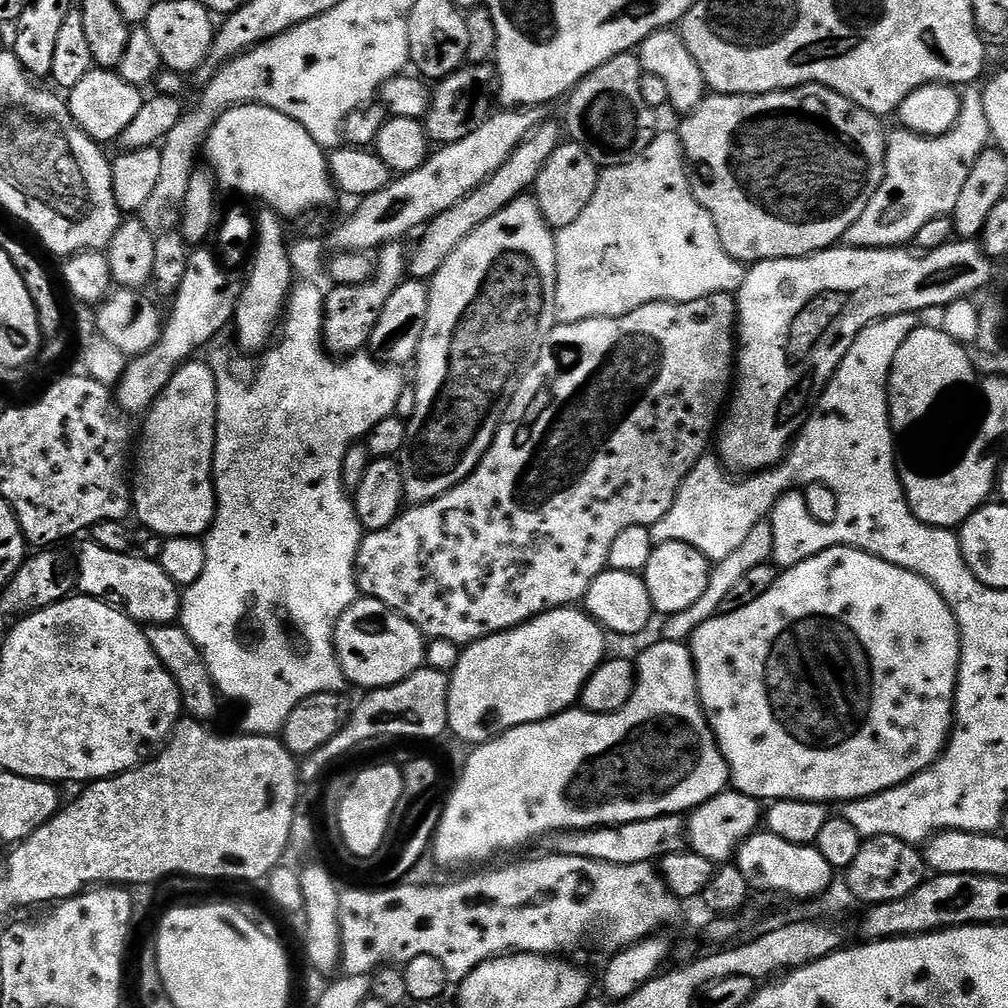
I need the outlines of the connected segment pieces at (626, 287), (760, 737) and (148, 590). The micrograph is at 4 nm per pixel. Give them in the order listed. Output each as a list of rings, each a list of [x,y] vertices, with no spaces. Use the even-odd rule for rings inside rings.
[[[657,131],[650,146],[641,156],[635,156],[630,162],[619,164],[613,168],[601,171],[600,181],[594,190],[594,198],[590,198],[590,206],[570,222],[570,226],[559,229],[556,237],[556,319],[561,324],[573,324],[590,318],[606,318],[607,316],[621,316],[630,314],[638,306],[646,306],[650,302],[669,300],[675,304],[694,302],[698,298],[706,298],[710,294],[735,293],[744,281],[746,271],[745,265],[739,260],[730,258],[718,238],[718,230],[710,218],[710,214],[696,201],[692,193],[692,181],[688,175],[686,161],[684,159],[684,147],[680,141],[679,131],[664,132]]]
[[[854,547],[832,548],[807,558],[800,565],[783,569],[777,575],[774,586],[770,586],[762,598],[750,602],[750,606],[742,606],[742,610],[720,612],[698,626],[690,639],[690,647],[692,661],[696,664],[700,705],[708,715],[708,725],[716,735],[716,745],[728,764],[731,787],[755,800],[865,800],[925,772],[948,747],[960,673],[960,627],[942,594],[938,594],[926,578],[872,556],[870,552]]]
[[[85,542],[76,556],[74,580],[83,595],[106,602],[141,626],[175,624],[179,621],[182,595],[180,585],[174,583],[166,570],[162,570],[160,563],[148,560],[145,556],[131,551],[102,550],[102,546]]]

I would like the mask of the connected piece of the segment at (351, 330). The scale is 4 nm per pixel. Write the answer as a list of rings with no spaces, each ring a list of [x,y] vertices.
[[[397,242],[385,244],[378,252],[378,263],[374,268],[371,280],[346,286],[337,284],[324,298],[324,346],[333,357],[347,358],[359,353],[367,345],[369,338],[374,334],[374,326],[378,318],[382,318],[382,310],[386,306],[386,298],[398,290],[408,276],[409,253],[404,252],[405,245]]]

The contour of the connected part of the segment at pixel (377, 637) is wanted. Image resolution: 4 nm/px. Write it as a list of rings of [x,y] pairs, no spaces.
[[[358,598],[342,614],[342,618],[336,624],[336,657],[340,663],[340,669],[344,672],[345,681],[349,685],[357,684],[360,690],[374,688],[388,688],[391,684],[402,682],[410,674],[414,674],[420,668],[425,667],[424,649],[426,637],[410,621],[400,616],[393,608],[388,608],[382,602]]]

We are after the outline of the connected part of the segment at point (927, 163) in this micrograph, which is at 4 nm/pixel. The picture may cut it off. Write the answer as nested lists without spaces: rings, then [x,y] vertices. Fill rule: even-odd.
[[[969,85],[961,95],[959,116],[956,124],[944,135],[938,137],[920,136],[905,128],[897,128],[887,135],[887,154],[884,159],[884,178],[881,186],[870,200],[858,221],[844,235],[843,243],[855,248],[899,247],[913,241],[918,230],[938,216],[951,215],[955,203],[962,192],[963,183],[974,168],[974,162],[989,147],[991,136],[986,119],[985,106],[982,104],[983,87]]]

